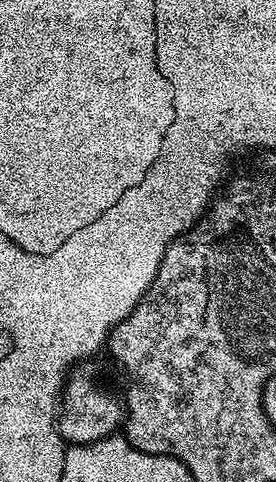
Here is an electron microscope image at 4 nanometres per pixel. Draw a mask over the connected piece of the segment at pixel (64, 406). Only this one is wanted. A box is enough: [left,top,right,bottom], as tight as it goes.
[57,359,125,444]

